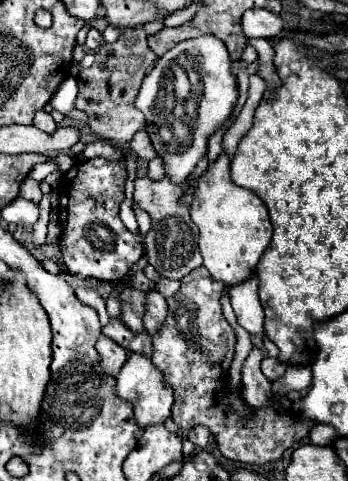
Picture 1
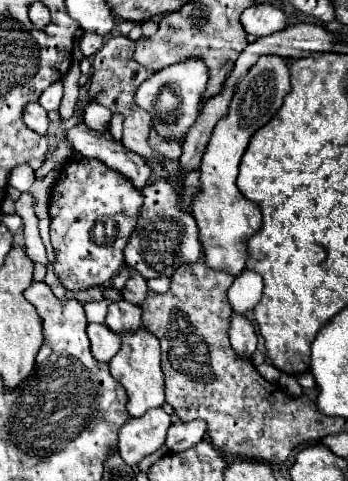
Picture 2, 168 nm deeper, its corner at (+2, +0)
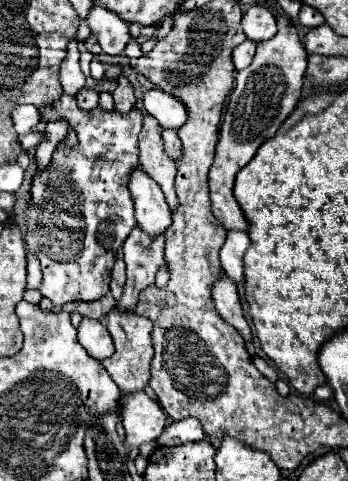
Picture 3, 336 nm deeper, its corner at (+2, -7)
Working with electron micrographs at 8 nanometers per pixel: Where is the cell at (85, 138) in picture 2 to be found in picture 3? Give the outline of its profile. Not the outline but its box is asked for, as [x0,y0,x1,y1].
[130,168,172,238]

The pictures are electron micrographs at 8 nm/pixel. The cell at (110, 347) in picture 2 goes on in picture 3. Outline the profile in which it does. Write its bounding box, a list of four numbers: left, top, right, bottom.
[78,318,114,360]

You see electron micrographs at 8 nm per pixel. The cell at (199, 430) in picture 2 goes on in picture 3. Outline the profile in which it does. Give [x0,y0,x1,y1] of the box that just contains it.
[158,418,204,446]

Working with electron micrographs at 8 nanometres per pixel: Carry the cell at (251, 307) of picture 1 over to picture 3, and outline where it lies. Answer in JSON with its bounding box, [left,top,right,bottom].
[220,230,250,282]

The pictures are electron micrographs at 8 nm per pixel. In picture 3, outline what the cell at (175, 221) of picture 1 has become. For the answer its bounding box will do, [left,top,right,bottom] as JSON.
[118,228,164,310]

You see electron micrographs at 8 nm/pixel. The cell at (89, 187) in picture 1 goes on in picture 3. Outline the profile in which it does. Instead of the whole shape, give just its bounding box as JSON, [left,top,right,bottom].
[24,94,142,308]

